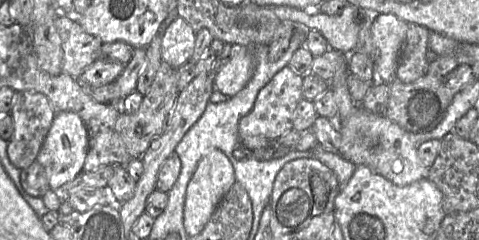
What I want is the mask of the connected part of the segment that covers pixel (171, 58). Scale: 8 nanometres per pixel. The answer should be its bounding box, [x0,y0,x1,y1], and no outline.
[161,16,196,68]

